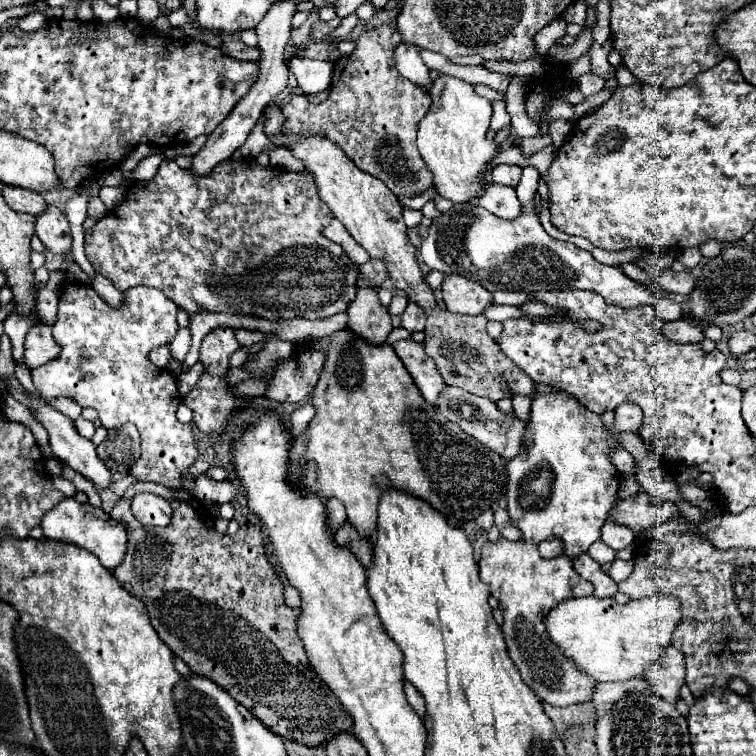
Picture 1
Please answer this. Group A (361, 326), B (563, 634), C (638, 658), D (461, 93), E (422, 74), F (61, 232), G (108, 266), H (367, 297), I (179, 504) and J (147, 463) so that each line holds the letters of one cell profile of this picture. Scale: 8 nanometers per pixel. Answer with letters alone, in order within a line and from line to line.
A H
B C
D
E
F
G
I
J

